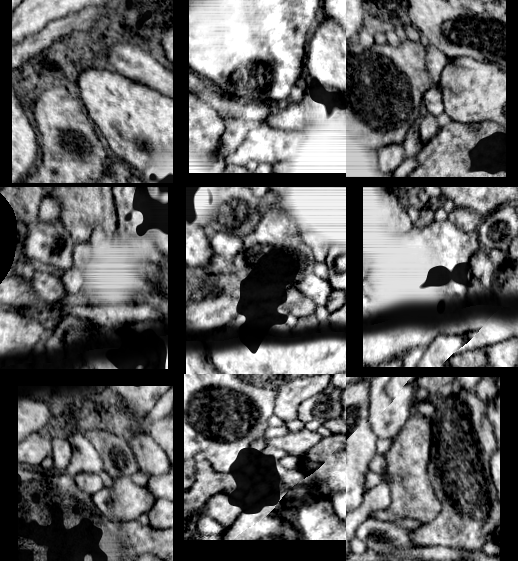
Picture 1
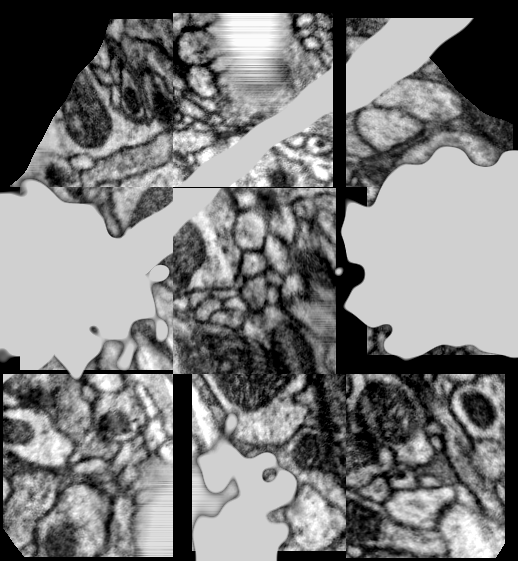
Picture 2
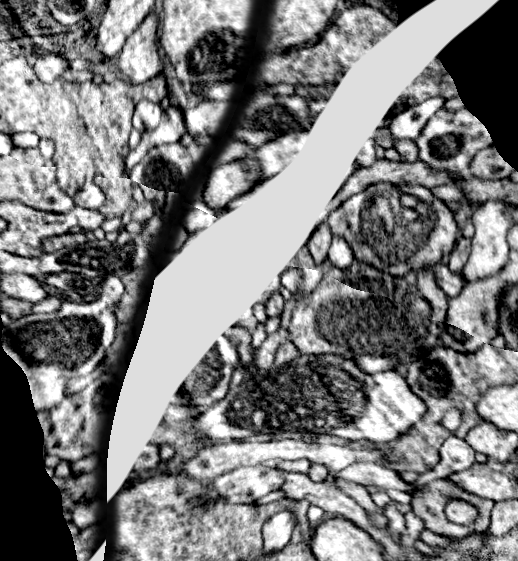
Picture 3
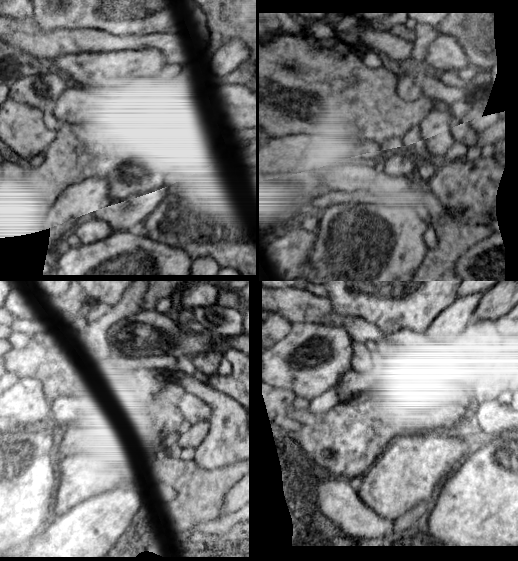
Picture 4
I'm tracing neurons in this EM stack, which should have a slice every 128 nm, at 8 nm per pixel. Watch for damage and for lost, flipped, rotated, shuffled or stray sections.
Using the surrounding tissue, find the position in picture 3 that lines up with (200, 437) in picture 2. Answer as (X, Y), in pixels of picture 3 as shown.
(350, 456)

